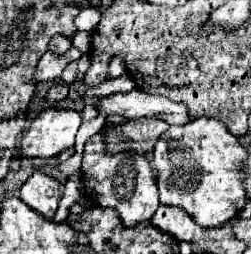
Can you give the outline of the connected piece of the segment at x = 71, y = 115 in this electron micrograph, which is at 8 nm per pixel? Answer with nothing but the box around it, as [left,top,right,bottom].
[18,109,82,157]

